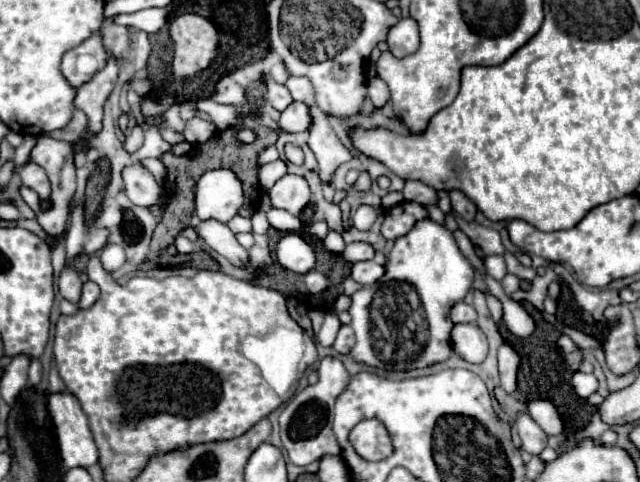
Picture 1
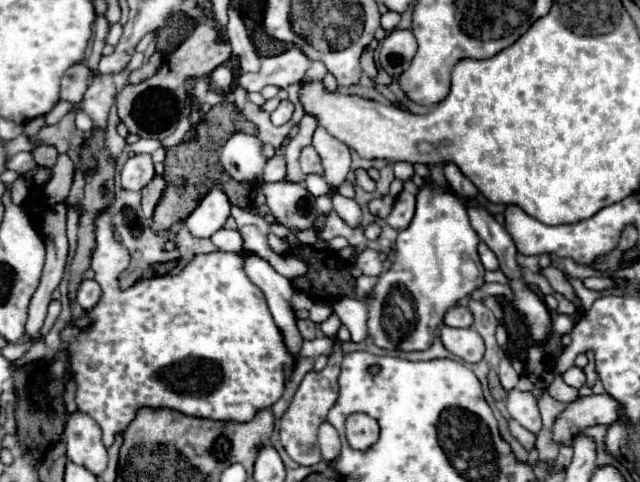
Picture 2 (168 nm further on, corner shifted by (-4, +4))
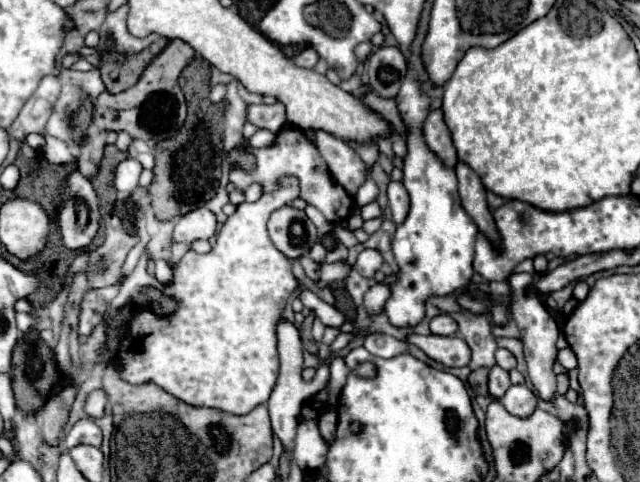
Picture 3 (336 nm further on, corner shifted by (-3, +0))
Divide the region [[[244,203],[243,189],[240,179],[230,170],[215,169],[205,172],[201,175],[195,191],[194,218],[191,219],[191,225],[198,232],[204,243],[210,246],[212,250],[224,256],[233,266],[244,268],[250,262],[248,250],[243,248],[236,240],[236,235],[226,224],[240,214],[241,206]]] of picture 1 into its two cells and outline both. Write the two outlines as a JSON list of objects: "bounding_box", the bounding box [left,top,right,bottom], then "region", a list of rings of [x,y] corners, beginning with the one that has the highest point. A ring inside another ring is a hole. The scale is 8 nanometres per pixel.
[{"bounding_box":[194,169,244,224],"region":[[[215,169],[201,175],[195,191],[194,218],[208,220],[213,218],[227,224],[229,220],[240,214],[244,203],[243,189],[240,179],[230,170]]]},{"bounding_box":[191,218,250,268],"region":[[[210,218],[208,220],[191,219],[191,225],[204,243],[212,250],[224,256],[233,266],[244,268],[250,262],[248,250],[236,240],[236,235],[226,224]]]}]

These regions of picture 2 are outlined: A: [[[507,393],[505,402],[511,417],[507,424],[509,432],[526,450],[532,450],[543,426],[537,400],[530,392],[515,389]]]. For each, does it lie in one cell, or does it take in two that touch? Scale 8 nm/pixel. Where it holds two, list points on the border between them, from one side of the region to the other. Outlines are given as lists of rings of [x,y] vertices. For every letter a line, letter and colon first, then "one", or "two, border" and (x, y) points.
A: two, border (511, 419), (515, 419), (523, 427), (536, 435)

